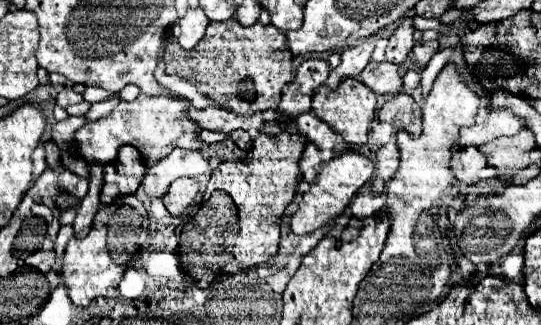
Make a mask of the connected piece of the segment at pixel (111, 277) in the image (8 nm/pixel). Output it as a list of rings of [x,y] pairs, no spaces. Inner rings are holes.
[[[106,226],[92,228],[84,240],[78,236],[72,236],[66,252],[64,252],[64,262],[62,262],[62,276],[64,276],[64,286],[68,286],[70,300],[76,306],[88,306],[90,300],[98,297],[110,297],[108,288],[117,288],[124,272],[122,264],[116,264],[110,256],[110,250],[106,246]]]

